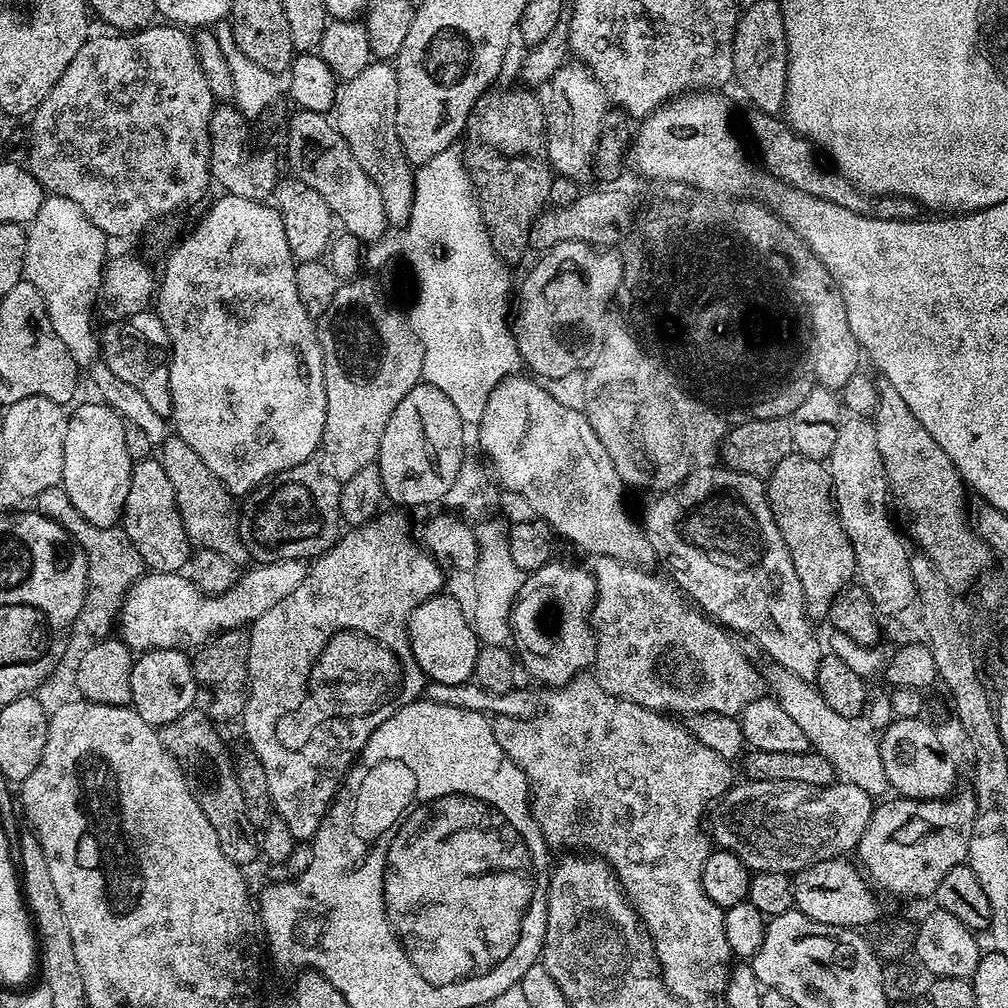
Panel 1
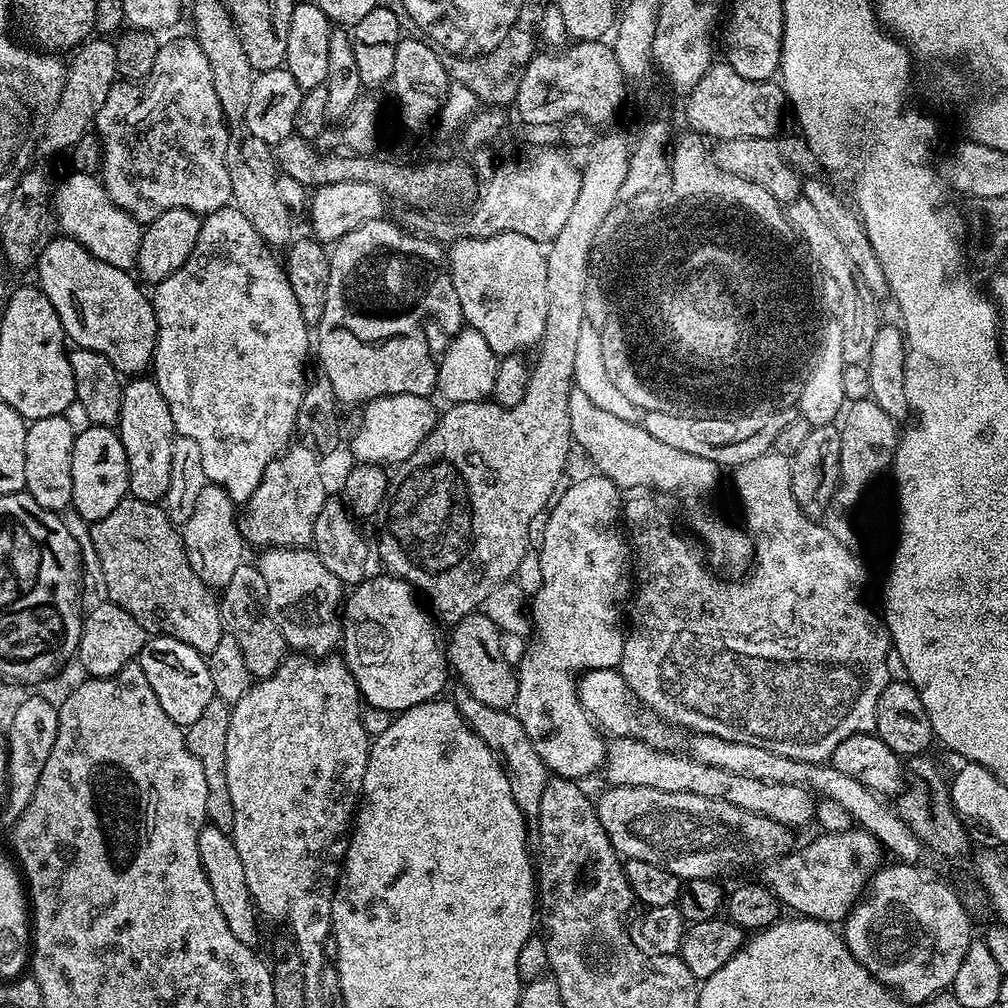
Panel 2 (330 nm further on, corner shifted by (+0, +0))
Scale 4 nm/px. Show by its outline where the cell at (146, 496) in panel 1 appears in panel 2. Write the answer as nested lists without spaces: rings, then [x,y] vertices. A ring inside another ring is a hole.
[[[132,378],[123,385],[120,421],[120,441],[128,459],[128,491],[131,499],[145,500],[151,504],[163,501],[171,478],[171,448],[176,436],[176,427],[170,418],[170,406],[162,398],[155,379]]]

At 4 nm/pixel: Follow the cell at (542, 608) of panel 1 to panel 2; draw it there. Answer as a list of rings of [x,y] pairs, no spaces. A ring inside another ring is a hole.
[[[591,475],[574,481],[568,489],[565,487],[547,513],[544,541],[538,545],[544,581],[530,600],[535,627],[536,624],[540,627],[544,640],[533,648],[531,645],[518,665],[518,694],[514,705],[522,730],[526,730],[530,742],[534,742],[534,750],[538,750],[538,758],[542,758],[549,773],[577,782],[605,767],[606,740],[588,711],[580,705],[578,680],[575,675],[572,677],[572,672],[580,674],[589,668],[619,669],[626,639],[625,604],[634,588],[634,549],[622,523],[621,489],[610,478]]]

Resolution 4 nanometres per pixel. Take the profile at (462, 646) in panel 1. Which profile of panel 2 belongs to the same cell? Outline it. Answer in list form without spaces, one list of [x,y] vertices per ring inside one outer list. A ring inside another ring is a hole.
[[[369,575],[349,591],[352,592],[349,596],[347,593],[342,608],[342,659],[351,670],[361,697],[369,705],[399,714],[407,708],[437,699],[450,677],[450,665],[445,645],[442,640],[440,644],[440,636],[436,633],[436,624],[416,601],[417,593],[412,585],[398,576],[383,575]]]

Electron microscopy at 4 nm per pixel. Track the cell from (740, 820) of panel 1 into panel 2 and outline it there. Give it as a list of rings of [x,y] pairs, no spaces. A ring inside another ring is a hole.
[[[612,786],[600,797],[595,797],[594,803],[598,822],[602,822],[602,830],[610,838],[614,850],[625,861],[641,860],[650,862],[650,866],[658,866],[662,870],[670,870],[670,874],[679,876],[681,881],[694,878],[707,880],[719,877],[719,872],[728,872],[731,868],[748,868],[751,864],[767,866],[774,860],[788,855],[793,851],[793,829],[785,824],[774,822],[765,816],[742,810],[738,804],[722,802],[718,798],[706,798],[702,794],[689,792],[667,792],[654,790],[646,786]]]

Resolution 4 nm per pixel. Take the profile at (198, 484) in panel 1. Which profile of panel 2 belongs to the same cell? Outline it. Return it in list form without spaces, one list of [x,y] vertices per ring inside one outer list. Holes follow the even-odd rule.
[[[307,547],[303,548],[270,548],[259,553],[260,569],[258,575],[265,580],[266,586],[262,594],[268,599],[268,613],[274,618],[277,628],[282,630],[284,635],[283,643],[289,644],[292,647],[291,651],[296,654],[303,654],[313,658],[323,658],[325,656],[333,655],[337,651],[338,645],[342,640],[342,585],[338,578],[334,578],[334,574],[330,574],[330,570],[326,570],[326,566],[322,566],[322,562],[317,558],[315,551],[309,550]]]

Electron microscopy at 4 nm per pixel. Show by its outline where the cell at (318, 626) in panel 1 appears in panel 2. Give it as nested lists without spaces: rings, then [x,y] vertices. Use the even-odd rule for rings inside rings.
[[[292,654],[289,655],[283,662],[278,666],[278,670],[273,676],[265,676],[263,678],[257,679],[253,683],[252,687],[246,694],[231,705],[232,713],[230,714],[230,730],[226,730],[226,786],[230,786],[230,802],[234,802],[234,822],[230,829],[230,835],[234,846],[238,846],[238,854],[242,858],[242,867],[246,870],[246,886],[250,890],[252,895],[252,903],[255,904],[257,913],[261,917],[269,916],[276,924],[285,924],[287,931],[290,933],[293,940],[299,942],[301,945],[307,946],[307,944],[312,944],[312,948],[316,953],[311,956],[311,952],[308,950],[302,951],[302,962],[305,964],[304,973],[306,978],[310,983],[321,983],[322,976],[316,972],[320,972],[324,968],[324,956],[320,951],[324,948],[324,943],[329,943],[330,933],[332,931],[332,899],[336,893],[336,882],[340,878],[340,870],[344,863],[344,857],[346,855],[346,837],[350,832],[350,825],[354,820],[354,813],[357,811],[358,805],[362,799],[362,793],[364,791],[364,775],[366,774],[366,766],[368,765],[368,750],[370,747],[370,735],[364,729],[363,718],[361,716],[362,711],[362,697],[360,694],[360,688],[356,685],[356,680],[352,677],[352,672],[348,668],[347,664],[344,663],[343,659],[339,655],[333,654],[330,656],[325,656],[323,658],[313,658],[311,656],[305,656],[303,654]]]

